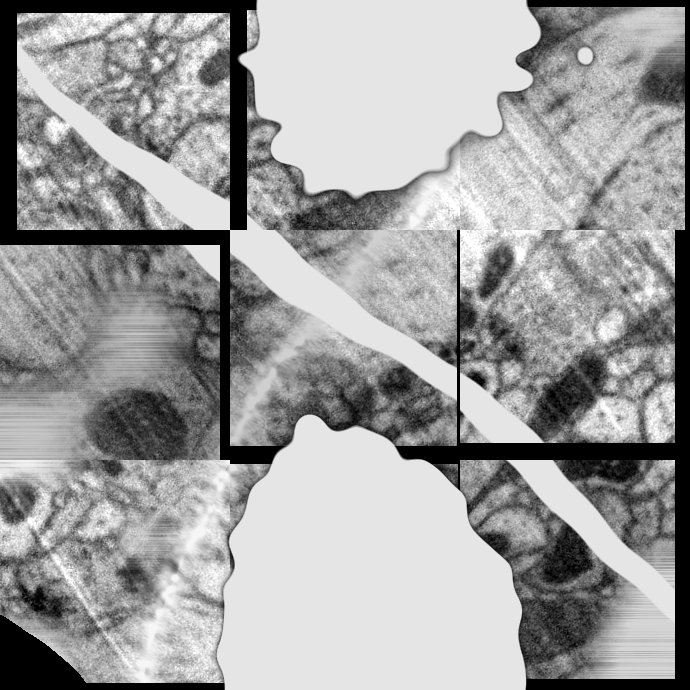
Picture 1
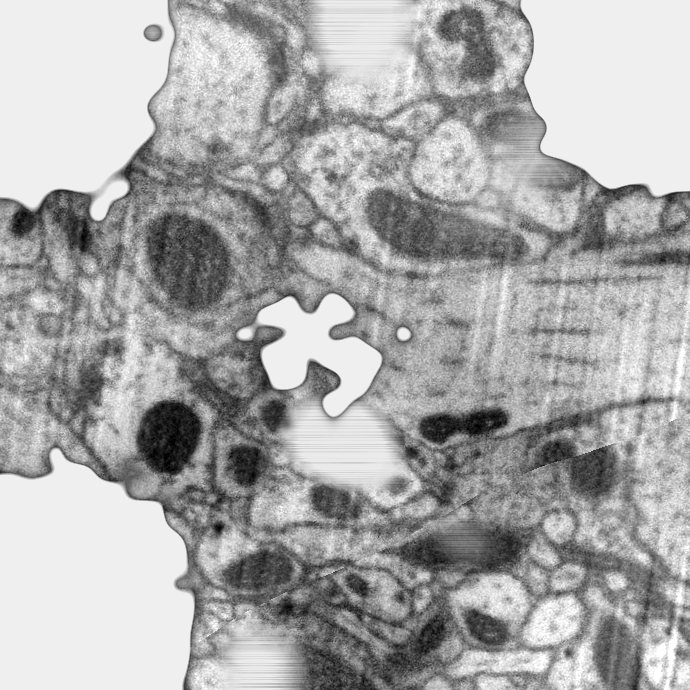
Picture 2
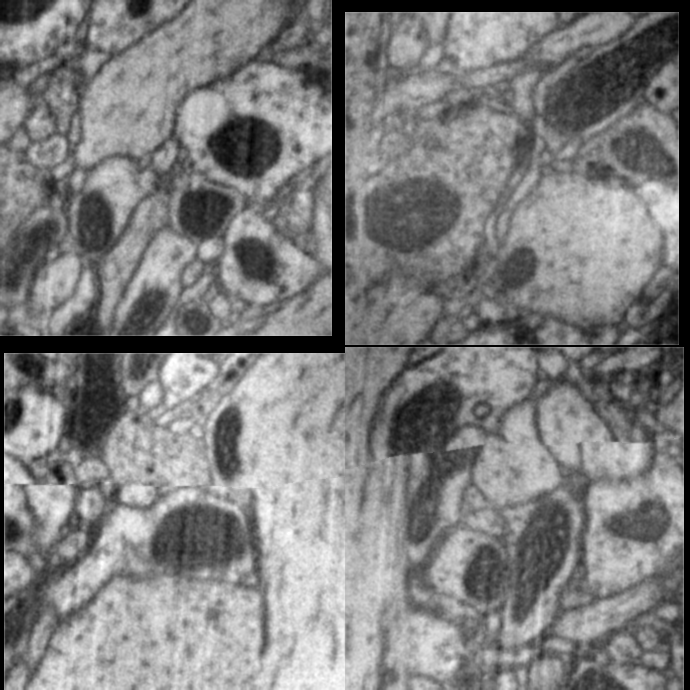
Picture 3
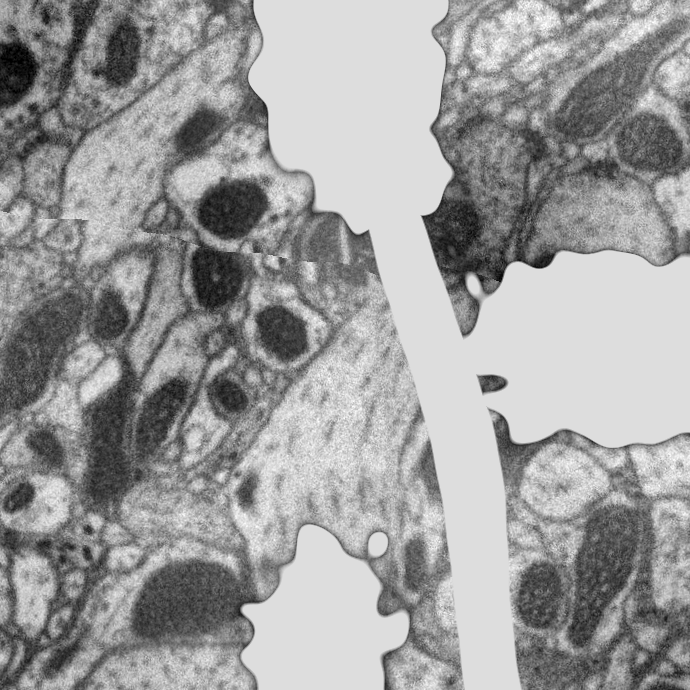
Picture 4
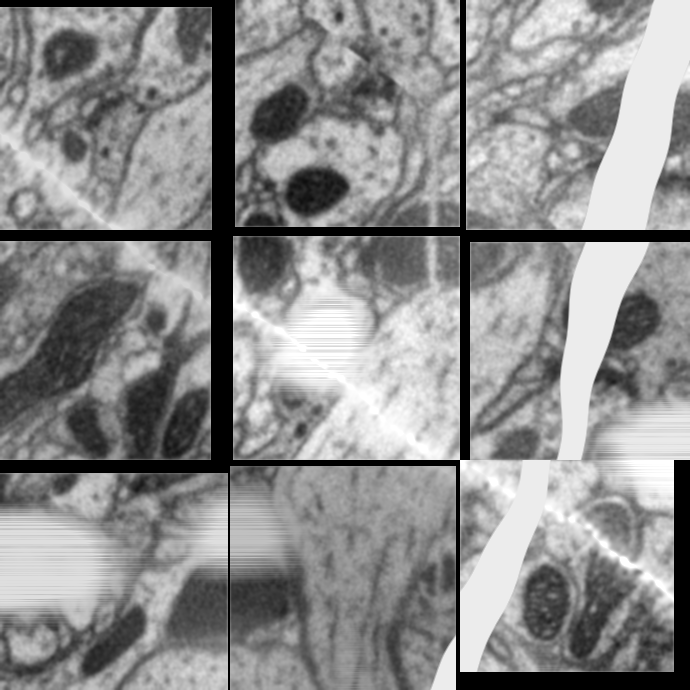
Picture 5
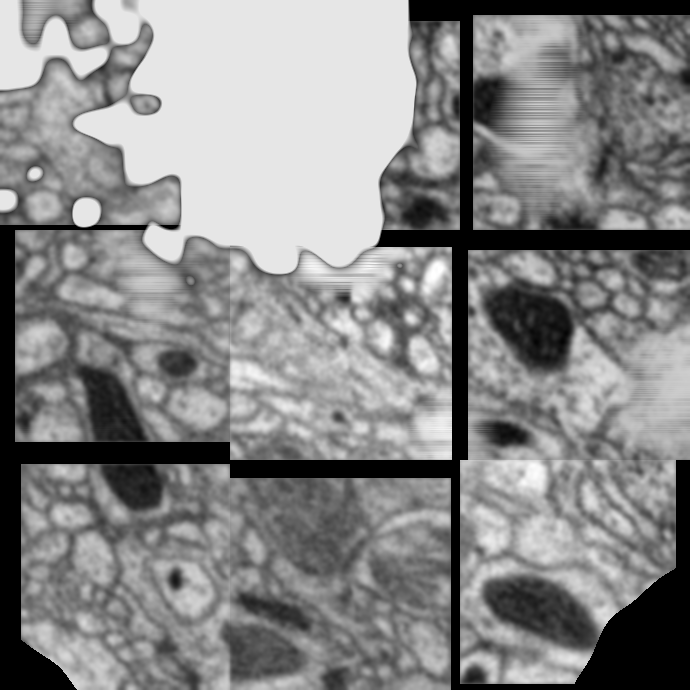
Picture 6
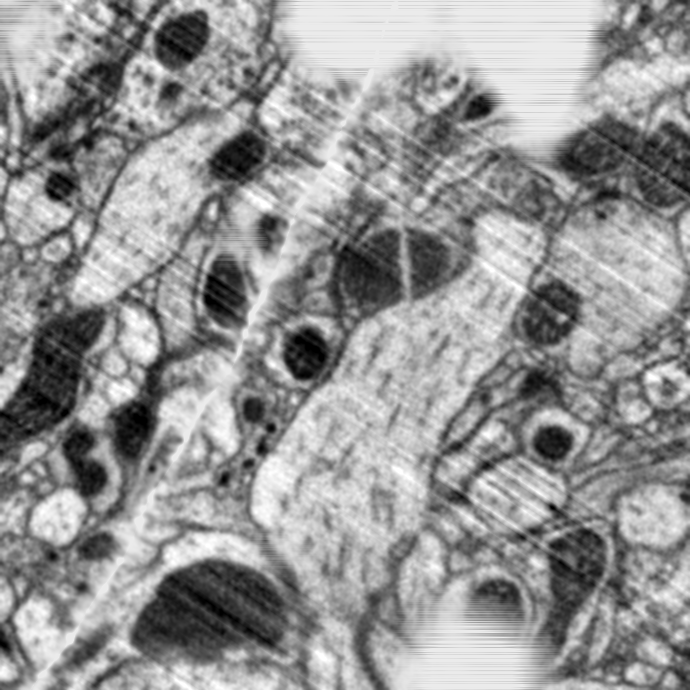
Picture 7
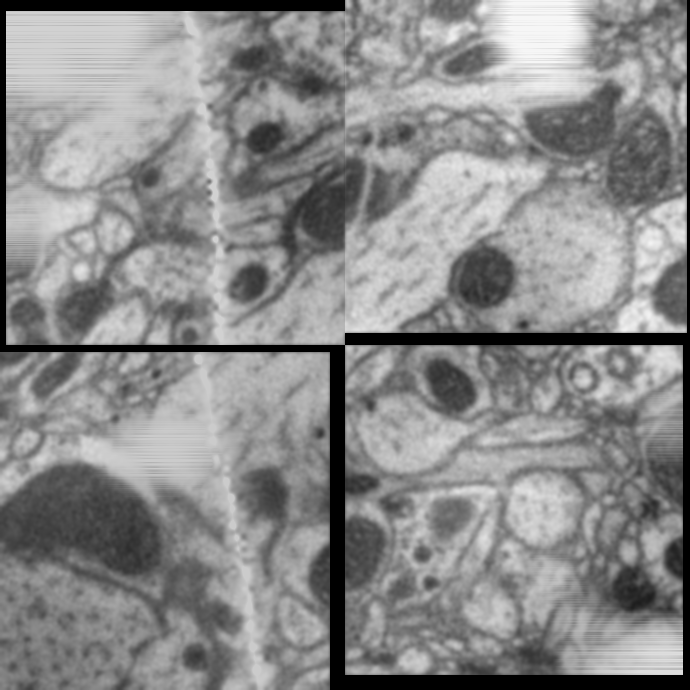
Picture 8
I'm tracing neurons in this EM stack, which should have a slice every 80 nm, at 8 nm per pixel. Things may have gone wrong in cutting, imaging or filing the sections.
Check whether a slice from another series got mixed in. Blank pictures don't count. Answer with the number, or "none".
6

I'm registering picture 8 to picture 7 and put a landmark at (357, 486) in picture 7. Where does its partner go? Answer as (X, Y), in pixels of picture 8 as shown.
(249, 414)

